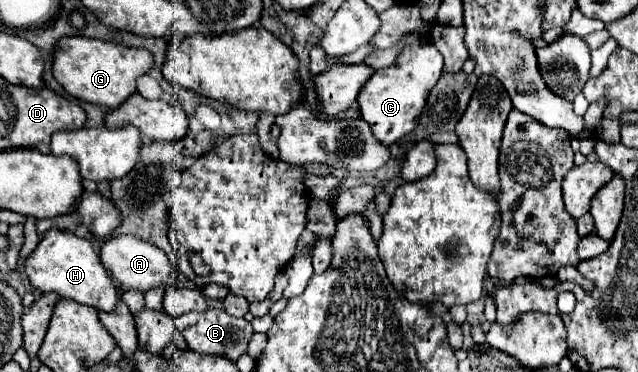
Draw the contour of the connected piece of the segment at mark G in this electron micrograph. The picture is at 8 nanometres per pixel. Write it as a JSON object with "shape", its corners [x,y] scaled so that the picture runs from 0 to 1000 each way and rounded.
{"shape":[[[99,99],[86,121],[83,159],[83,207],[96,234],[124,272],[158,282],[168,293],[183,293],[215,245],[215,207],[237,191],[243,175],[240,148],[230,132],[193,126],[158,105],[139,99]]]}

